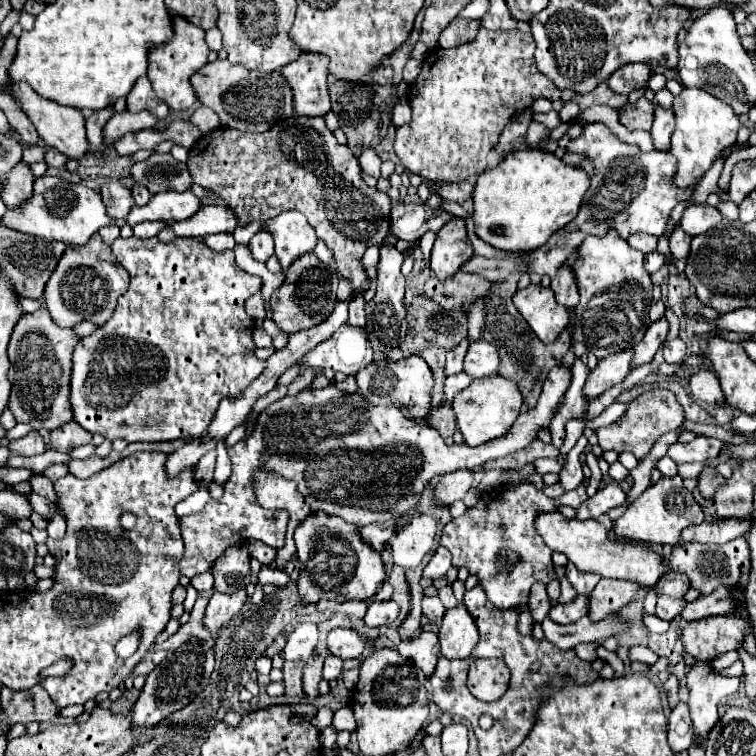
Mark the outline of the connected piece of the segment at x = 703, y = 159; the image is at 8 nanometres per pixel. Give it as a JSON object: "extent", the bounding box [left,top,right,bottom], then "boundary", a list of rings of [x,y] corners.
{"extent":[671,88,739,186],"boundary":[[[683,88],[673,100],[675,110],[675,130],[671,136],[671,154],[679,160],[675,184],[695,186],[699,178],[709,170],[709,166],[737,142],[739,118],[733,114],[731,106],[715,100],[709,92],[701,88]]]}

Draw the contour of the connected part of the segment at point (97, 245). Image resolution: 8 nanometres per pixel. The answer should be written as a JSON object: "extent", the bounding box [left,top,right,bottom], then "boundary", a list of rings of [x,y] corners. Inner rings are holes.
{"extent":[45,234,129,326],"boundary":[[[93,234],[91,240],[83,246],[69,246],[61,256],[55,272],[51,274],[45,286],[45,304],[53,320],[59,326],[75,326],[83,320],[89,320],[97,326],[105,324],[115,306],[117,298],[123,296],[129,288],[127,270],[115,260],[111,248],[101,240],[99,234]]]}

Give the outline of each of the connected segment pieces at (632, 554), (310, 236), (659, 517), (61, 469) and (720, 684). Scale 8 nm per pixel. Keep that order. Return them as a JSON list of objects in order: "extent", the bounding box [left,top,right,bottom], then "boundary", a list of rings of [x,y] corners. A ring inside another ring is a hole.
[{"extent":[535,512,671,586],"boundary":[[[545,512],[539,514],[535,520],[535,526],[539,528],[541,538],[551,550],[563,552],[569,562],[573,562],[581,572],[593,572],[603,578],[619,578],[619,580],[633,580],[641,586],[655,586],[657,580],[667,574],[671,568],[667,566],[667,560],[643,546],[633,546],[629,542],[617,542],[611,540],[605,532],[605,526],[597,520],[569,520],[561,512]]]},{"extent":[263,210,317,272],"boundary":[[[297,210],[281,212],[277,218],[267,220],[263,228],[273,234],[275,256],[279,258],[283,272],[289,270],[295,258],[313,252],[317,244],[315,230],[307,222],[307,218],[303,218],[303,214],[299,214]]]},{"extent":[613,476,705,546],"boundary":[[[663,476],[657,484],[647,486],[647,490],[625,510],[625,514],[613,524],[613,532],[619,538],[673,546],[679,542],[681,530],[685,526],[693,526],[703,520],[705,520],[703,510],[693,500],[693,494],[683,486],[681,476],[673,476],[673,478]]]},{"extent":[43,464,67,480],"boundary":[[[51,464],[51,466],[47,466],[45,470],[43,470],[43,474],[49,478],[49,480],[59,480],[61,476],[65,476],[67,474],[67,466],[65,464]]]},{"extent":[687,662,739,740],"boundary":[[[695,662],[687,670],[687,690],[689,690],[689,712],[695,726],[695,736],[699,740],[709,734],[711,726],[719,720],[717,704],[719,700],[735,694],[739,688],[739,678],[721,676],[715,672],[711,662]]]}]

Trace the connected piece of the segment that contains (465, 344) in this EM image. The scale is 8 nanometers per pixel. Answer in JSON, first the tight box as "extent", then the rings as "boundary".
{"extent":[445,338,469,374],"boundary":[[[463,338],[459,346],[451,348],[447,352],[447,364],[445,364],[445,374],[457,374],[463,370],[463,356],[469,348],[469,338]]]}

